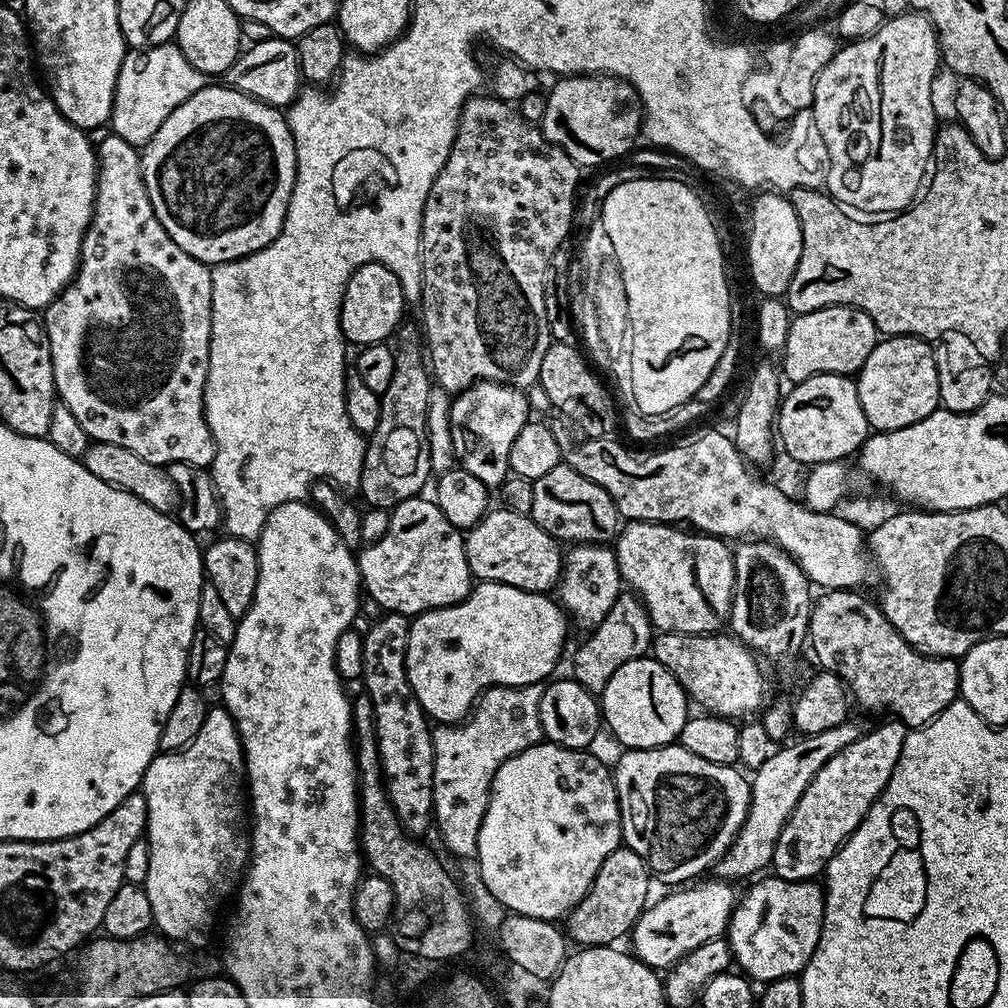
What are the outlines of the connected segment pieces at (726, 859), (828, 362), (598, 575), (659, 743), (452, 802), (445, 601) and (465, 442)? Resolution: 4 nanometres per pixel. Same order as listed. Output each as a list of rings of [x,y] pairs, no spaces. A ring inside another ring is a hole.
[[[845,722],[834,726],[834,730],[822,730],[822,734],[796,738],[800,740],[793,739],[777,747],[772,756],[766,758],[760,768],[755,769],[750,780],[752,797],[748,803],[748,817],[724,857],[716,864],[714,872],[719,879],[737,882],[736,880],[744,880],[747,876],[755,877],[771,865],[778,834],[782,834],[782,826],[786,826],[794,806],[798,806],[798,798],[802,798],[814,774],[818,774],[818,770],[822,770],[824,763],[834,758],[838,750],[842,750],[862,735],[862,728],[852,723]]]
[[[829,304],[827,308],[793,315],[782,349],[783,379],[798,385],[806,378],[822,374],[851,377],[859,373],[877,343],[878,333],[871,318],[862,310],[849,308],[847,304]]]
[[[574,544],[563,553],[562,575],[558,585],[558,603],[583,630],[596,628],[622,591],[616,553],[608,544]]]
[[[641,658],[626,662],[626,666],[618,666],[606,682],[602,693],[602,720],[610,731],[616,735],[616,740],[625,749],[629,748],[662,748],[671,744],[679,737],[682,726],[690,718],[690,700],[683,686],[663,668],[655,658]]]
[[[531,684],[521,688],[486,688],[484,695],[476,701],[474,711],[463,722],[454,724],[440,724],[432,728],[432,811],[434,813],[435,827],[440,827],[440,840],[456,856],[475,857],[478,846],[478,834],[484,821],[484,815],[488,809],[488,797],[492,795],[492,783],[502,766],[511,756],[517,756],[520,752],[525,752],[532,745],[541,743],[542,733],[540,731],[540,699],[544,693],[544,684]]]
[[[423,495],[411,496],[391,509],[390,526],[386,534],[378,542],[361,547],[358,552],[363,591],[367,595],[369,592],[384,610],[401,612],[409,618],[415,618],[432,608],[461,604],[474,587],[474,577],[466,562],[465,533],[449,522],[446,514],[442,514],[442,510],[436,505],[435,499],[424,499]]]
[[[481,381],[471,385],[466,391],[455,393],[452,409],[448,412],[448,428],[452,431],[452,452],[457,456],[459,467],[465,468],[474,478],[478,478],[489,489],[499,489],[504,477],[509,475],[508,459],[510,446],[514,438],[518,438],[518,430],[529,423],[528,400],[519,388],[512,388],[509,384],[494,384]]]

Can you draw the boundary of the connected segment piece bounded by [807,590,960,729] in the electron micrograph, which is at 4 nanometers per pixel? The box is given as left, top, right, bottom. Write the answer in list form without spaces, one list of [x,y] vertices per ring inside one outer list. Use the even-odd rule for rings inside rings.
[[[828,590],[815,597],[808,623],[807,643],[812,644],[819,667],[832,672],[848,689],[851,699],[868,712],[884,712],[889,708],[891,715],[909,729],[929,724],[946,706],[950,706],[960,695],[959,663],[946,656],[925,656],[898,634],[898,630],[886,618],[875,599],[867,600],[856,590]]]

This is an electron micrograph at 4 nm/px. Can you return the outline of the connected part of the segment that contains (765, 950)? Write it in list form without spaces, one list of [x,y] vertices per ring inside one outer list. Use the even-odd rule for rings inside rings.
[[[768,874],[760,879],[755,881],[757,884],[745,896],[743,893],[737,899],[736,909],[728,920],[726,939],[735,967],[752,982],[767,982],[787,976],[799,977],[818,946],[824,921],[824,889],[815,879],[784,880],[775,874]]]

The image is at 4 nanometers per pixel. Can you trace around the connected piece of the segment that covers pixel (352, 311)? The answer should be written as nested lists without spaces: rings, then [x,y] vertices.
[[[363,264],[348,279],[344,285],[344,301],[340,303],[340,329],[345,341],[349,345],[367,346],[370,344],[383,344],[389,338],[388,335],[395,333],[401,327],[400,319],[404,316],[406,301],[404,298],[404,287],[398,282],[394,272],[391,272],[387,264]]]

